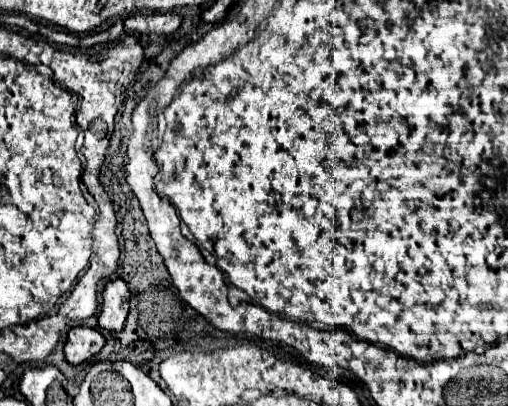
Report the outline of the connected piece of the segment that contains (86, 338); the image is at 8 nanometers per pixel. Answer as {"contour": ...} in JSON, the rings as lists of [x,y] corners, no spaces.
{"contour":[[[74,327],[68,333],[64,345],[64,357],[70,365],[80,365],[96,355],[104,345],[104,337],[100,331],[90,327]]]}

